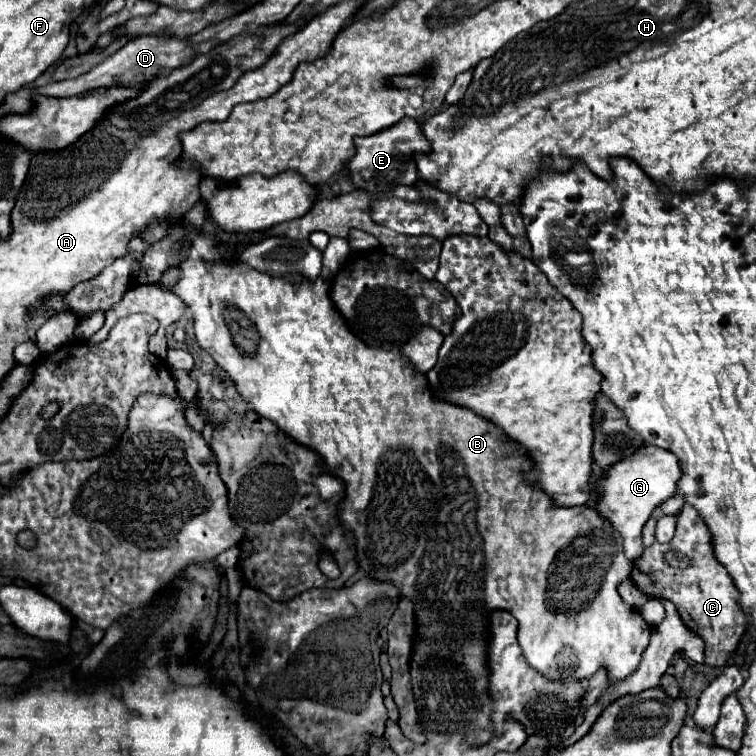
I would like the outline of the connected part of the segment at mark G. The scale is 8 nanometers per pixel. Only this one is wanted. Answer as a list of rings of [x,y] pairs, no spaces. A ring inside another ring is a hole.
[[[647,445],[639,451],[635,451],[631,457],[615,463],[605,473],[605,477],[599,481],[601,499],[599,499],[597,509],[621,533],[621,537],[625,541],[627,559],[633,561],[643,551],[643,537],[641,537],[643,525],[647,523],[651,513],[661,503],[665,503],[667,499],[671,499],[673,495],[679,493],[677,481],[681,479],[681,475],[683,473],[681,473],[681,467],[679,467],[679,459],[671,451]]]

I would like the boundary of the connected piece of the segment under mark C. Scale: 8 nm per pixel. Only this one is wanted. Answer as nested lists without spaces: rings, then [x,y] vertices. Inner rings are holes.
[[[685,503],[683,511],[677,515],[677,533],[671,543],[653,543],[635,561],[631,577],[637,587],[651,595],[663,597],[675,603],[683,623],[705,639],[705,663],[711,667],[725,667],[731,661],[741,637],[745,635],[745,611],[739,605],[739,595],[733,579],[713,555],[711,535],[705,521],[697,515],[697,509]],[[735,613],[737,613],[737,633],[735,633]]]

